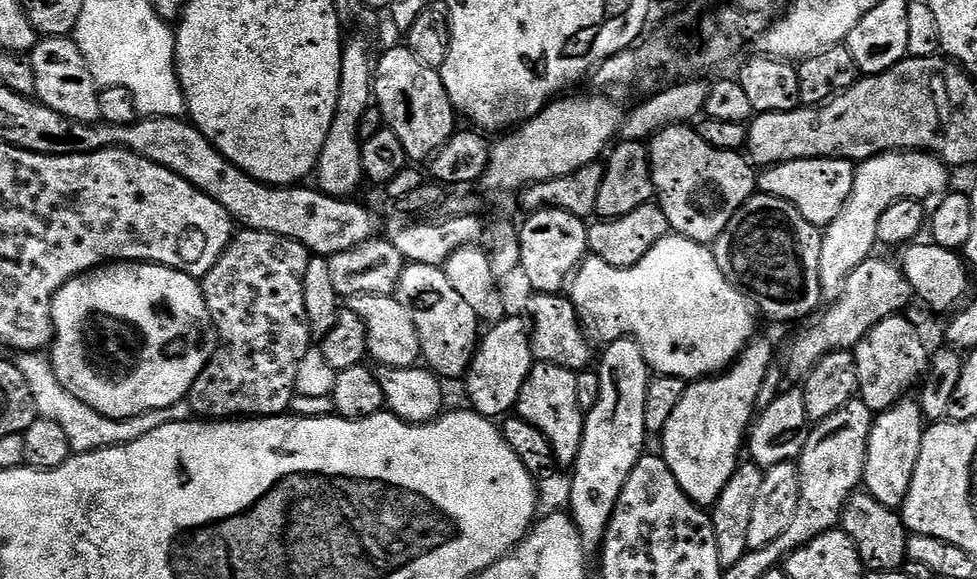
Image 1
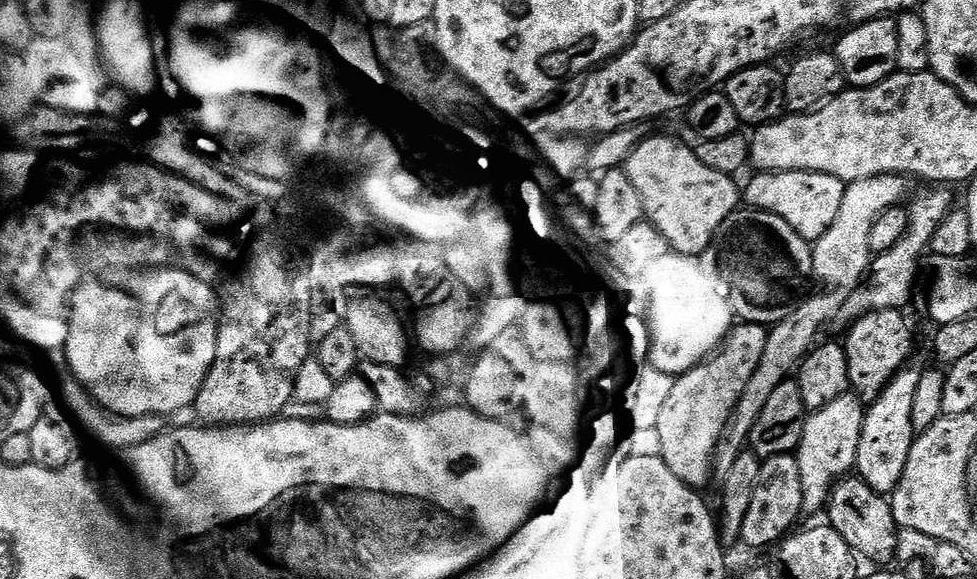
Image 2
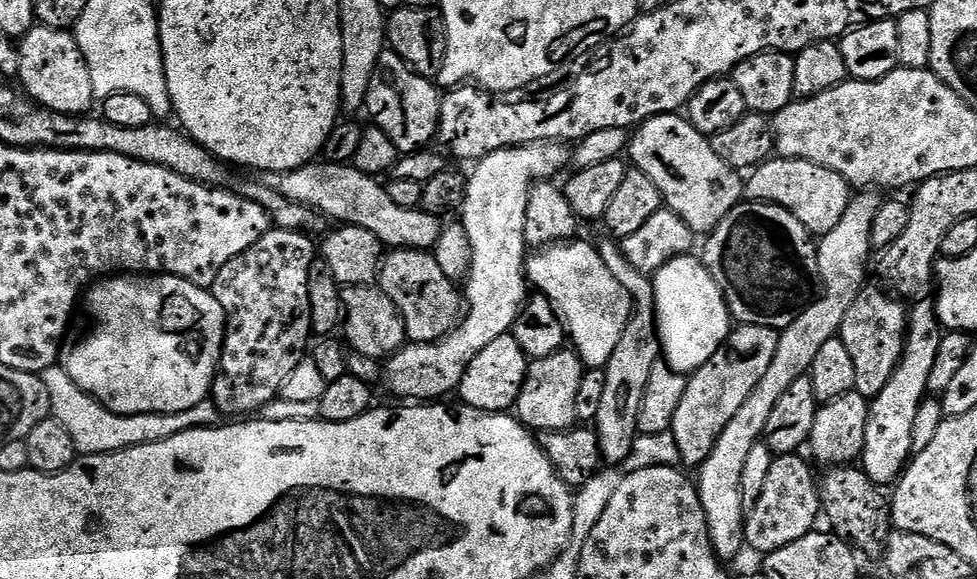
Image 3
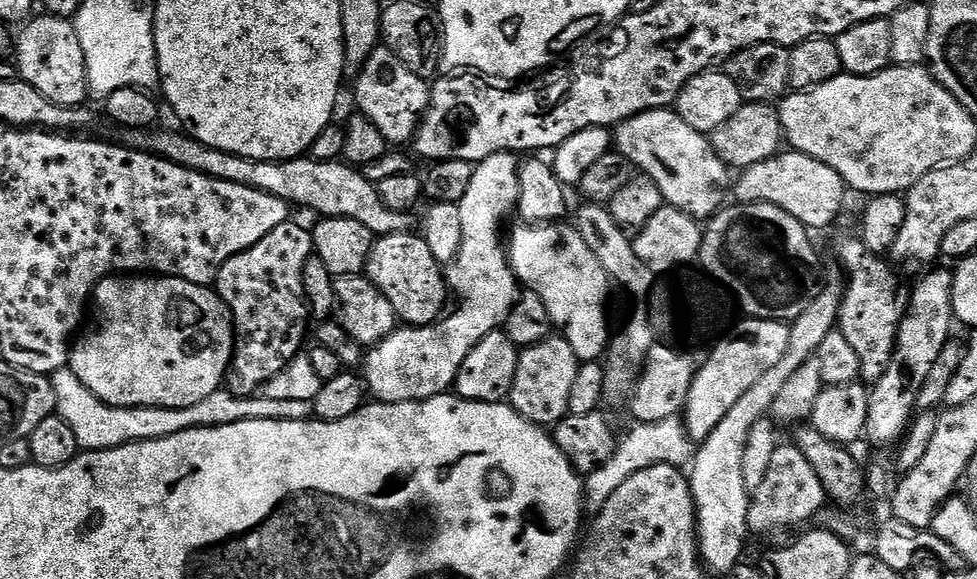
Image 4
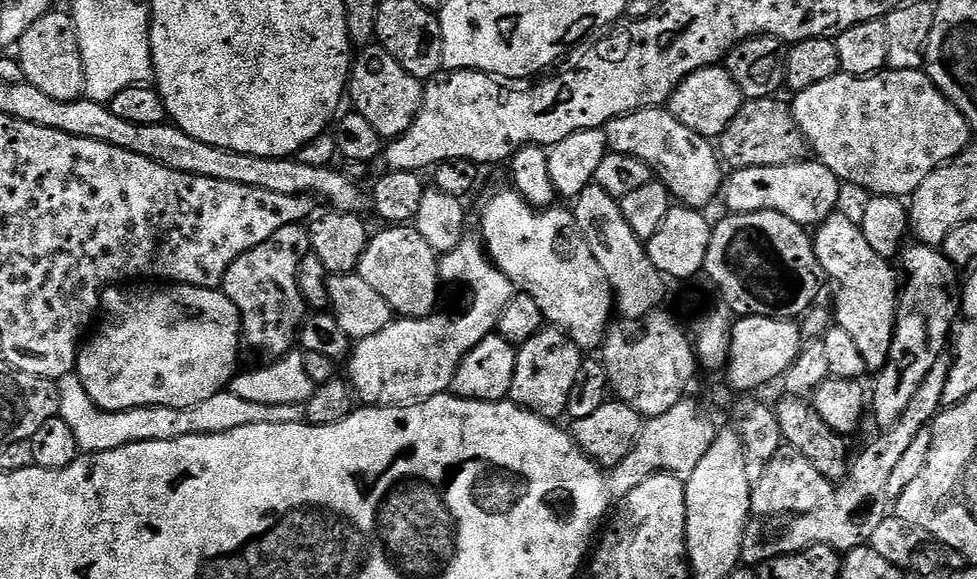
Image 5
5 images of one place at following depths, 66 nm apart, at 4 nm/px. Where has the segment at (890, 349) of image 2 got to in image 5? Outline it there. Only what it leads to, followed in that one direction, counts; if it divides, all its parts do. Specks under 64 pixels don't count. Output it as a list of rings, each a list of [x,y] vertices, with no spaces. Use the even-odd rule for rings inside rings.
[[[837,210],[825,218],[824,223],[815,229],[812,245],[821,273],[827,279],[829,276],[836,287],[835,323],[850,334],[850,339],[862,354],[862,362],[866,362],[868,372],[875,374],[884,369],[886,358],[890,358],[896,329],[896,305],[900,303],[902,284],[897,269],[870,250],[870,242],[866,242],[859,223],[853,217],[851,220],[843,216],[842,212]]]

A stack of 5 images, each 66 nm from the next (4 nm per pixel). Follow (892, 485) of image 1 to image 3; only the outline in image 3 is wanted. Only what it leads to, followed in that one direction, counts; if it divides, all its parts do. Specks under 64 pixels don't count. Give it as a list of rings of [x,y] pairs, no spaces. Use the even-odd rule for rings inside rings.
[[[920,298],[913,304],[916,305],[911,305],[910,308],[908,335],[904,338],[900,365],[894,370],[890,382],[886,382],[882,394],[871,401],[868,409],[862,467],[864,473],[881,486],[895,485],[913,455],[914,417],[918,415],[920,403],[929,395],[930,370],[934,370],[934,357],[938,354],[942,335],[935,303],[931,299]]]

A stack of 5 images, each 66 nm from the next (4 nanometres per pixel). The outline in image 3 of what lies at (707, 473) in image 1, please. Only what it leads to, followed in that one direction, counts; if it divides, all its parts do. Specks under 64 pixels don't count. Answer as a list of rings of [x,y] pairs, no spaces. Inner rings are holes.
[[[740,324],[728,333],[728,339],[701,368],[687,377],[686,394],[678,402],[671,434],[678,446],[678,454],[686,465],[699,466],[712,453],[717,438],[726,430],[730,418],[738,414],[738,406],[750,398],[750,390],[758,386],[762,374],[774,362],[780,332],[757,324]]]

